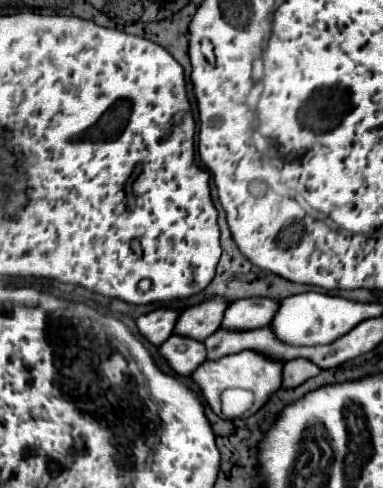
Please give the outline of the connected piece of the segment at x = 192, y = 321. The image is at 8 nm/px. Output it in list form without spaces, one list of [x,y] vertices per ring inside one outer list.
[[[202,302],[184,310],[174,326],[174,334],[204,342],[210,334],[218,330],[226,306],[226,302]]]

